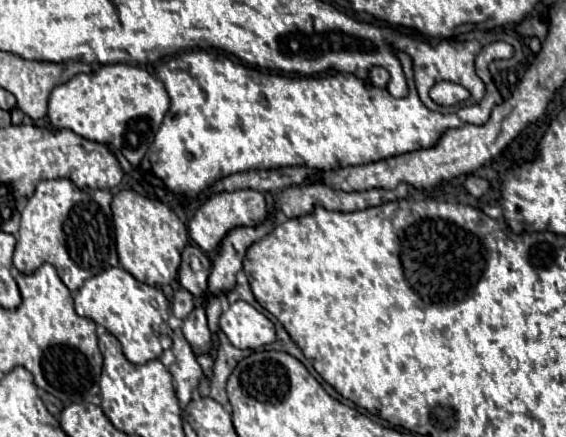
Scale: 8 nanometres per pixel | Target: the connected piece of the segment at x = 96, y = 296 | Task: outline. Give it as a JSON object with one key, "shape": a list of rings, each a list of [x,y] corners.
{"shape":[[[108,268],[108,270],[100,272],[100,274],[88,278],[84,282],[82,290],[78,290],[76,296],[74,296],[74,308],[76,308],[78,316],[94,320],[98,326],[106,328],[112,336],[116,336],[120,340],[120,344],[122,344],[124,356],[132,364],[146,364],[150,360],[158,360],[160,354],[172,346],[172,334],[174,332],[166,324],[166,320],[168,320],[168,300],[166,300],[166,296],[162,294],[160,288],[152,288],[148,284],[138,282],[124,268]]]}

